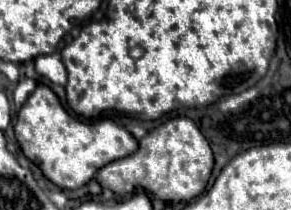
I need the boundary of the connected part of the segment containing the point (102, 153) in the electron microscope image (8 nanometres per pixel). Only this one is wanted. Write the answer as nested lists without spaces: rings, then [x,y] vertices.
[[[38,85],[18,113],[16,139],[24,155],[42,169],[42,173],[62,189],[80,189],[94,179],[94,175],[116,159],[128,157],[138,149],[138,141],[112,119],[98,119],[84,123],[66,113],[56,93]]]

